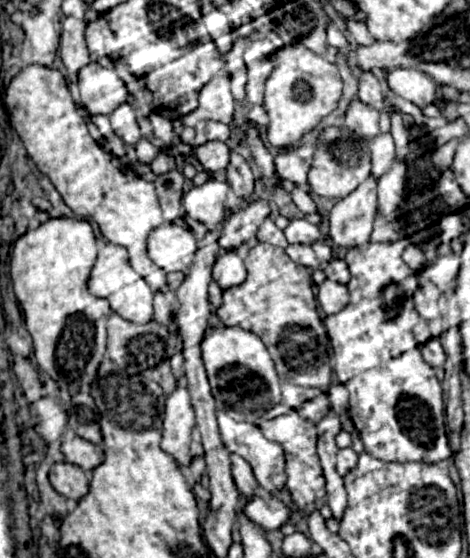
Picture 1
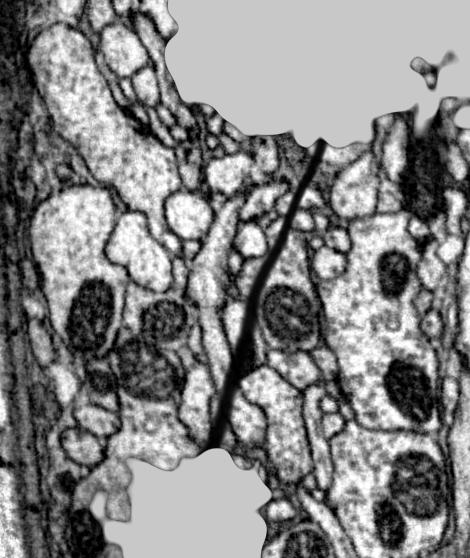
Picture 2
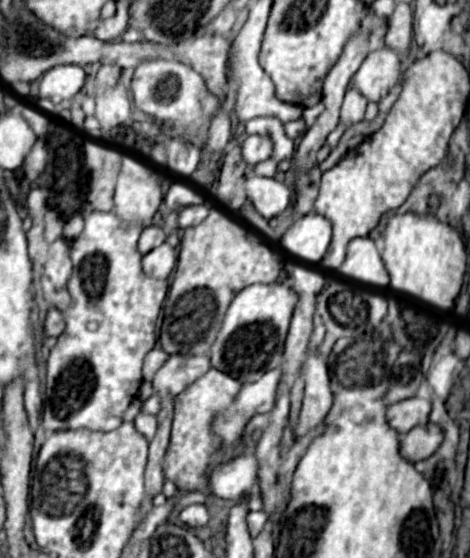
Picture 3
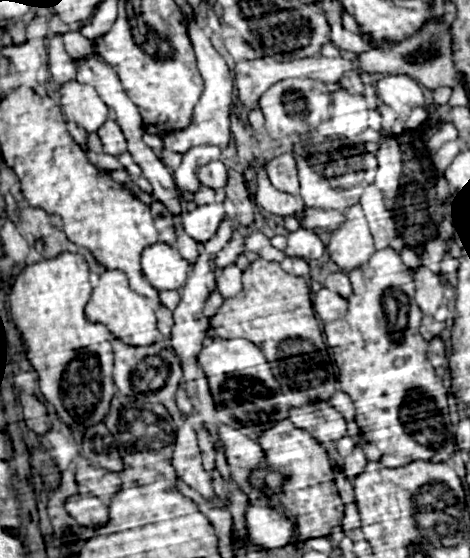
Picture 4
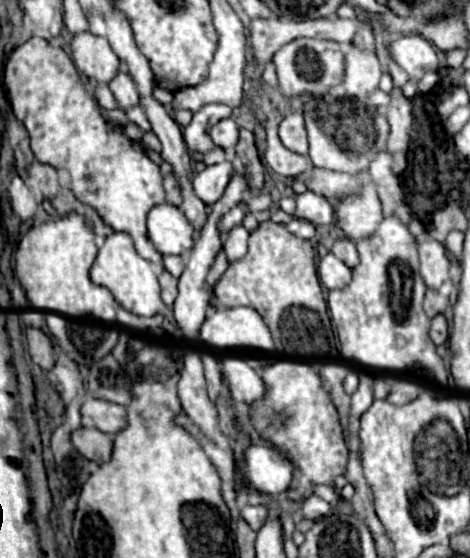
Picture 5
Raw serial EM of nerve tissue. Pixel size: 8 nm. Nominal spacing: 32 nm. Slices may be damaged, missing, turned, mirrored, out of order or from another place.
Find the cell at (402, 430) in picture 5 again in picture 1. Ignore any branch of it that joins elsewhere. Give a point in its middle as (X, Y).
(403, 522)

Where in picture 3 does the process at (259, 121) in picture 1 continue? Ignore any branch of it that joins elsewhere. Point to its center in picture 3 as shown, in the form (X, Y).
(209, 104)

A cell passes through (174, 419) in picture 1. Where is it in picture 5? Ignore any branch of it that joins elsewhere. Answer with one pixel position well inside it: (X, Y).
(192, 388)

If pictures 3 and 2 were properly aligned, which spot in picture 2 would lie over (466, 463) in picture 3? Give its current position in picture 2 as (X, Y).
(38, 467)

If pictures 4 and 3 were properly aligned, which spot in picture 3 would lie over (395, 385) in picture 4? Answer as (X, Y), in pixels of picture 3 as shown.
(99, 349)

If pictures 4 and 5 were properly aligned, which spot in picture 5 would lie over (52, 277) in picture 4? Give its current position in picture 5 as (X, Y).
(59, 235)

